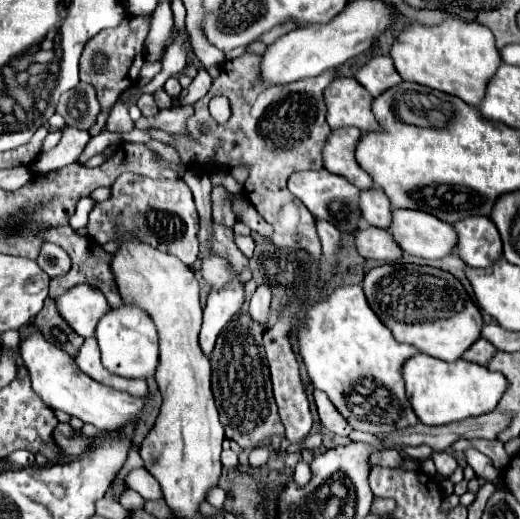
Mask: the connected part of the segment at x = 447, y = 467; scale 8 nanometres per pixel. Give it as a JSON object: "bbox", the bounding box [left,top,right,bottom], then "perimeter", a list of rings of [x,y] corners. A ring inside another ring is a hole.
{"bbox":[432,451,458,477],"perimeter":[[[442,451],[442,453],[432,453],[432,461],[434,461],[434,465],[436,465],[436,471],[438,471],[440,475],[444,475],[444,477],[450,477],[450,475],[454,473],[454,469],[458,467],[456,459],[454,459],[450,453],[446,453],[446,451]]]}

